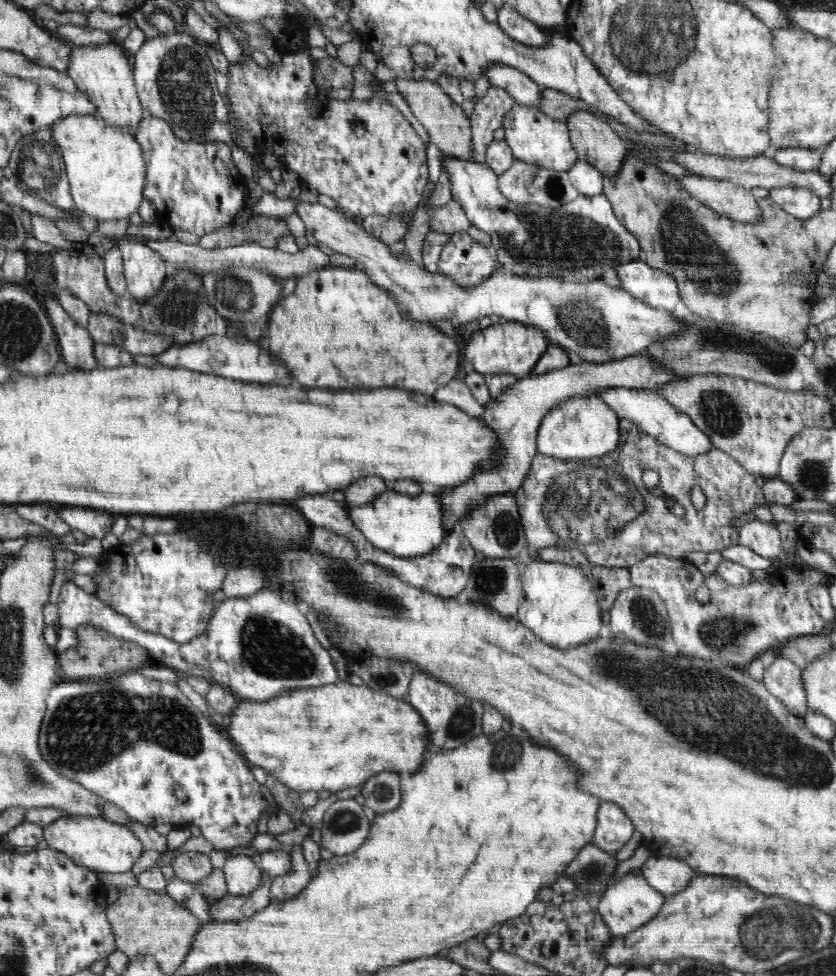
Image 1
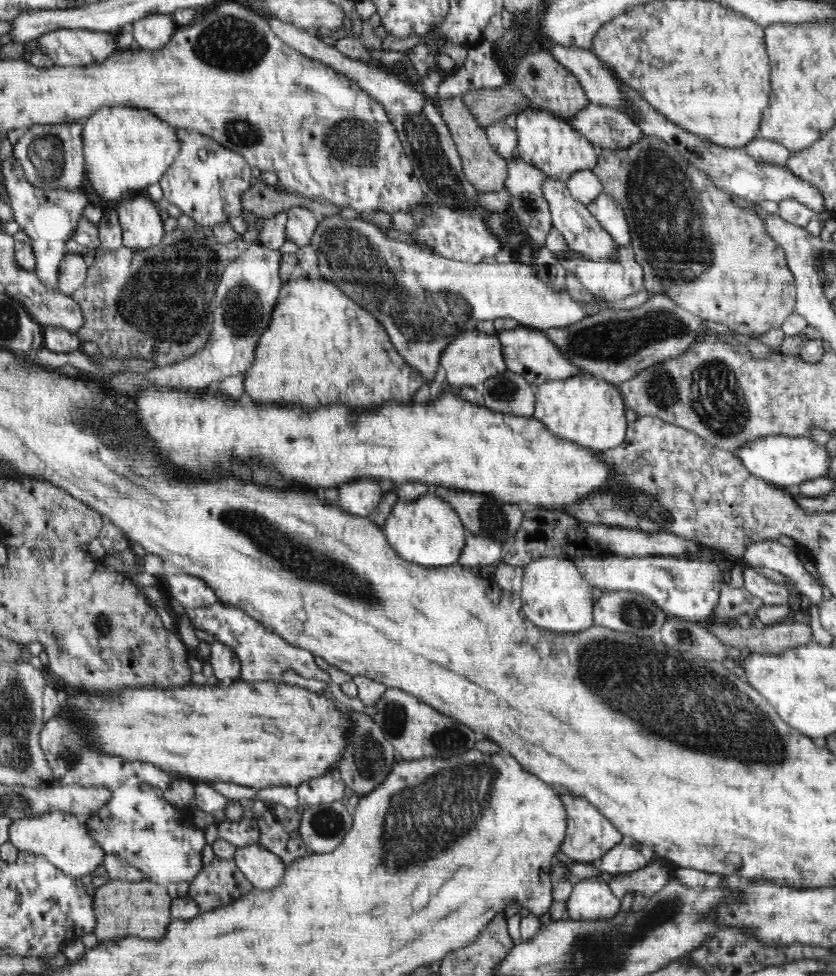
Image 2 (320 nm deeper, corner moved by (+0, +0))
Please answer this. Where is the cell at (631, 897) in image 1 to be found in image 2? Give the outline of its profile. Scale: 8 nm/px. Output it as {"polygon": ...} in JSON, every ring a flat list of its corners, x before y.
{"polygon":[[595,878,583,879,573,884,566,909,572,921,604,920,618,914,620,899,614,896,608,883]]}

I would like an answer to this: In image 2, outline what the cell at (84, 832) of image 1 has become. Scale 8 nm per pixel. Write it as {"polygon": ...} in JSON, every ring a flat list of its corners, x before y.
{"polygon":[[60,810,48,812,40,816,13,819,8,829,9,841,19,851,34,853,47,857,47,861,57,866,62,872,78,878,94,872,102,864,105,852,91,837,89,830,74,814]]}

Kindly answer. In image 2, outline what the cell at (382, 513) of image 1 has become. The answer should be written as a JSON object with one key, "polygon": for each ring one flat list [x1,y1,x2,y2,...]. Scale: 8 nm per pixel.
{"polygon":[[431,492,415,501,399,501,382,527,386,540,400,558,422,567,455,565,464,548,465,526,452,506]]}

